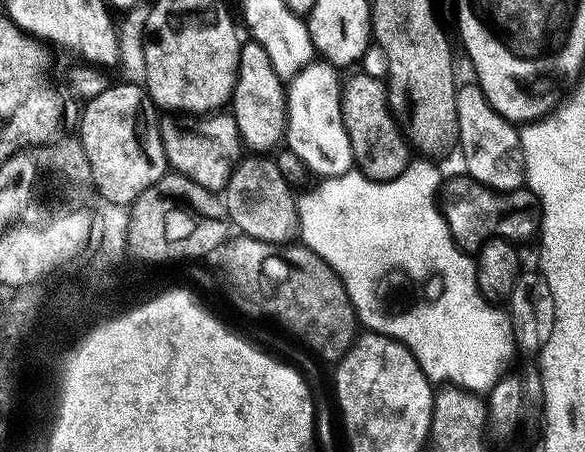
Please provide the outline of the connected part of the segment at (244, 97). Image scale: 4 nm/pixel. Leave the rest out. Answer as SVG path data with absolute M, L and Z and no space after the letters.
M247 39L239 46L239 70L235 96L229 102L230 112L239 128L239 139L251 151L271 151L284 140L287 132L287 91L285 81L273 69L265 47Z

